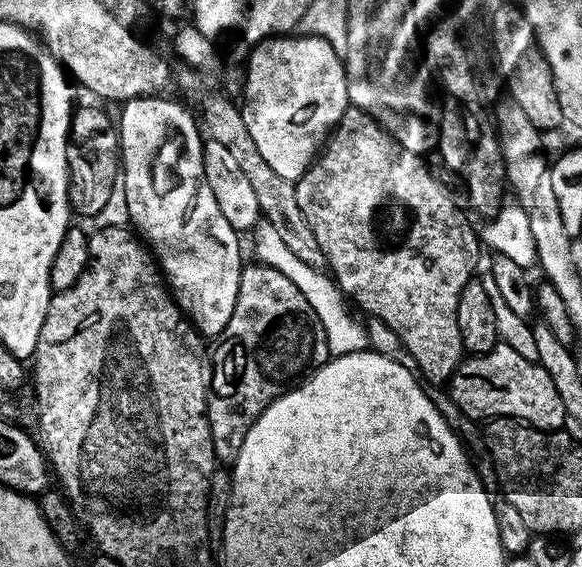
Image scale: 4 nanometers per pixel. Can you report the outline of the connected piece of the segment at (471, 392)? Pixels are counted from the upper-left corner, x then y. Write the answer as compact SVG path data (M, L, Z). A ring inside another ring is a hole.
M497 344L490 352L485 354L474 354L465 357L452 377L446 383L448 395L466 412L466 416L477 420L487 420L490 418L519 418L530 426L537 426L539 430L559 430L565 425L566 415L562 396L558 396L558 388L554 388L554 380L542 368L539 362L526 360L526 356L518 356L514 348Z

